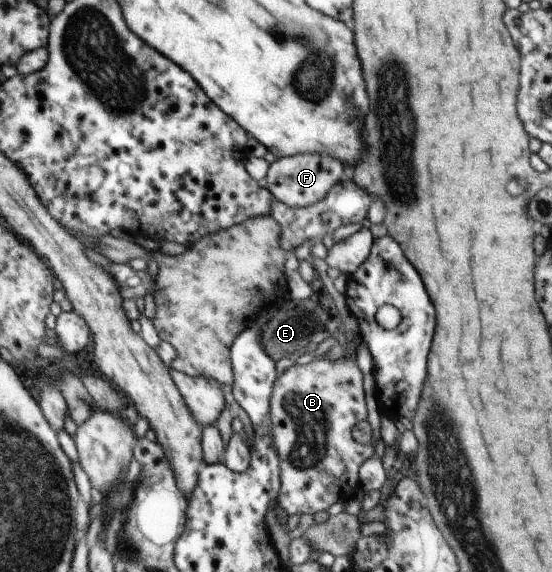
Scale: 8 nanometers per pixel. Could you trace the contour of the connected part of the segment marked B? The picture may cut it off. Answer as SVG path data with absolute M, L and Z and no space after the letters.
M319 358L306 365L292 364L277 376L271 388L268 407L271 447L275 450L279 467L279 489L275 501L288 516L312 516L318 511L326 511L334 503L344 502L348 493L348 483L352 495L352 491L358 485L357 470L374 453L371 444L359 445L354 439L350 441L348 433L356 421L366 419L362 373L360 369L356 369L352 361L346 361L345 358Z

